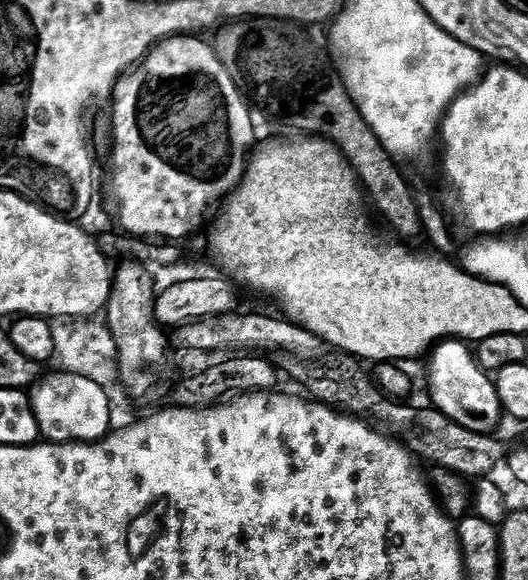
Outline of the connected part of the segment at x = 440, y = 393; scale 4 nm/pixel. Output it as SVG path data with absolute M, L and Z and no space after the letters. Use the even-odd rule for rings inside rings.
M446 338L433 345L429 356L428 393L437 408L461 427L470 431L493 433L498 419L503 419L504 416L504 409L498 397L498 385L491 377L490 380L486 377L489 376L487 369L479 364L471 347L460 338Z

